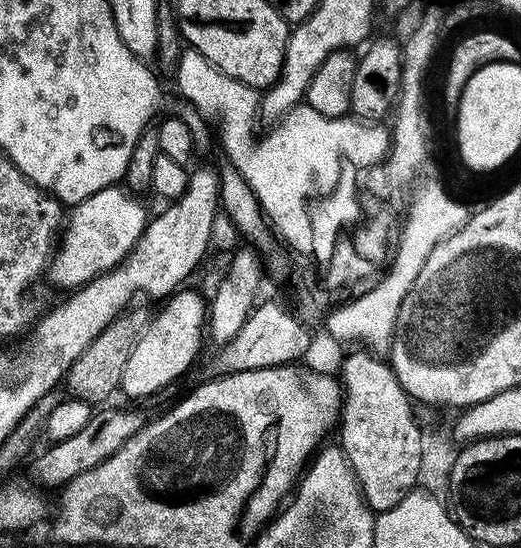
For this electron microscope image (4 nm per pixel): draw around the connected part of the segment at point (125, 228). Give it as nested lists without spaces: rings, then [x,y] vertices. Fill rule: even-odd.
[[[115,184],[90,195],[81,205],[75,206],[67,214],[66,224],[63,226],[62,236],[58,241],[58,248],[50,262],[50,277],[52,273],[54,284],[61,285],[64,291],[75,290],[87,281],[93,281],[99,274],[109,273],[128,258],[132,248],[140,242],[140,236],[144,233],[150,220],[150,213],[144,210],[143,203],[136,197],[139,196],[133,195],[127,188]]]

